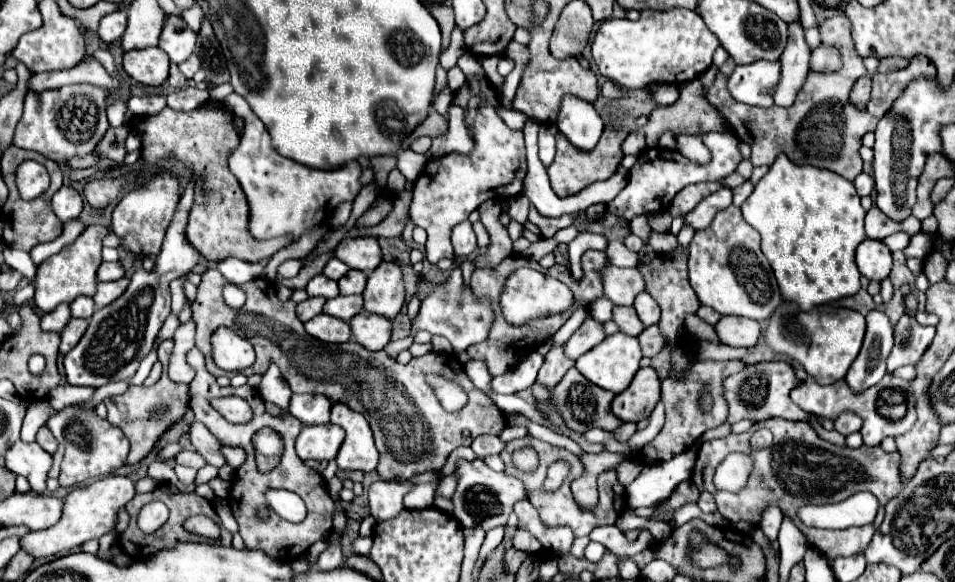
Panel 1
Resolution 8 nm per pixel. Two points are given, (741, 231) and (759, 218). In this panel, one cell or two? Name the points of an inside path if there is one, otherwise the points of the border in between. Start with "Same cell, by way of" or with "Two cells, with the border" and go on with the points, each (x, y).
Two cells, with the border (740, 207), (745, 221), (759, 232), (761, 249), (771, 264), (771, 269), (775, 274), (775, 279), (783, 299)

